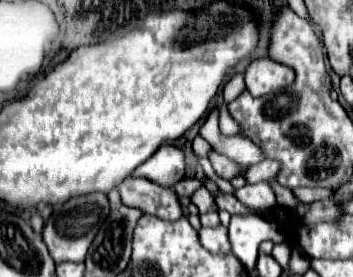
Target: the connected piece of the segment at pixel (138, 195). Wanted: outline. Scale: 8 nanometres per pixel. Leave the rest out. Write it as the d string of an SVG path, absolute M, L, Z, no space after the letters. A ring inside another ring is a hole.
M125 177L119 185L121 201L129 207L137 207L143 213L175 221L177 217L183 217L181 205L177 201L177 195L171 189L165 189L145 177Z

